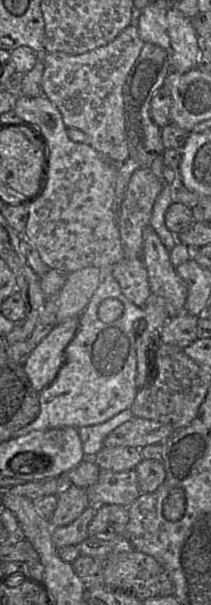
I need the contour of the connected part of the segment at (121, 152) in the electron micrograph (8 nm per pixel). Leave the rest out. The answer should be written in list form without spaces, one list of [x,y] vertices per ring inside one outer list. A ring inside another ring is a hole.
[[[129,25],[108,44],[86,53],[69,55],[63,52],[52,52],[46,53],[44,56],[43,96],[58,108],[67,128],[82,131],[87,136],[87,144],[113,162],[118,169],[129,157],[124,130],[122,89],[126,77],[144,45],[145,42],[140,38],[136,26]]]

